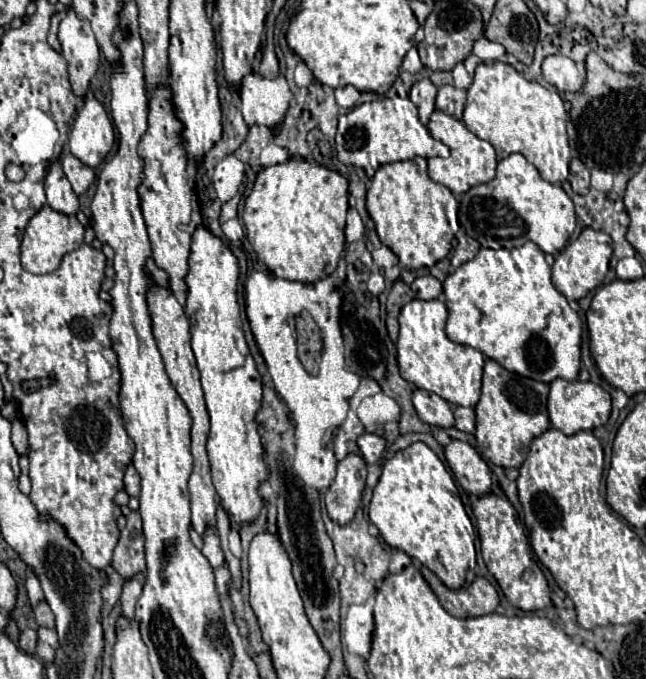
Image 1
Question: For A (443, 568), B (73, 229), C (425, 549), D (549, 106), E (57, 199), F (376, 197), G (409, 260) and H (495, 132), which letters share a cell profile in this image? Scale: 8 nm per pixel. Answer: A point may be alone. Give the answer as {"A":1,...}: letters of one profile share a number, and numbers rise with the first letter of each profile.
{"A":1,"B":2,"C":1,"D":3,"E":4,"F":5,"G":5,"H":3}

